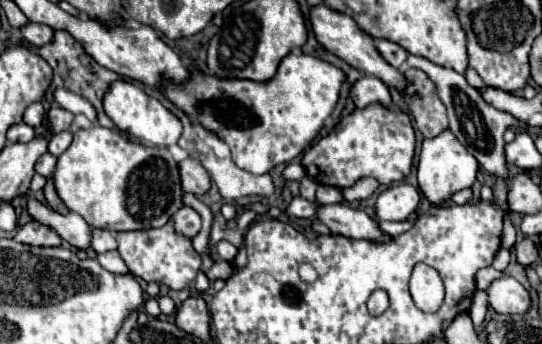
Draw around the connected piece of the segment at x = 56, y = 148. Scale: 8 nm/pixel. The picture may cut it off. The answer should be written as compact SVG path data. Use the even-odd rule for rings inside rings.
M59 132L59 134L55 134L51 138L51 142L49 142L49 152L53 156L61 156L69 148L71 140L73 140L73 134L71 132Z

